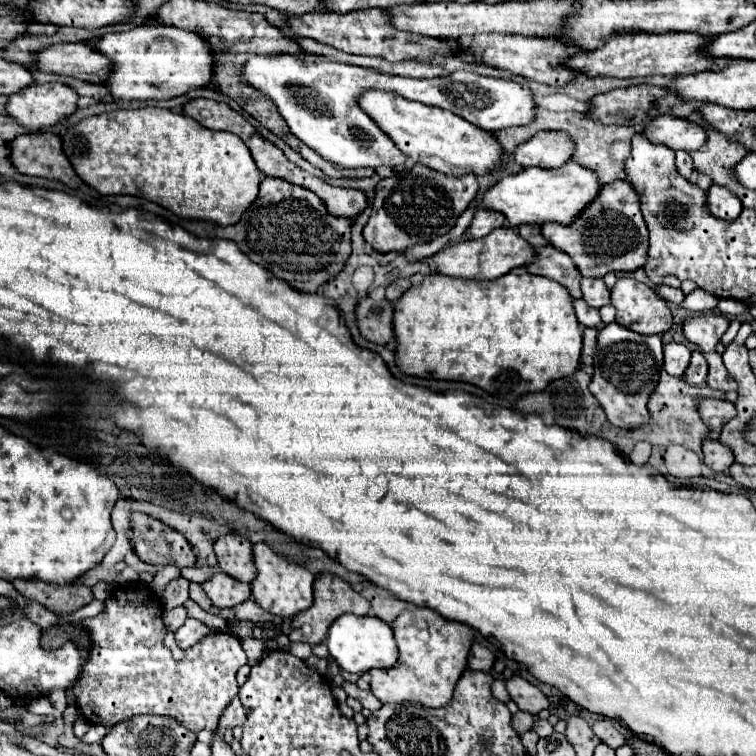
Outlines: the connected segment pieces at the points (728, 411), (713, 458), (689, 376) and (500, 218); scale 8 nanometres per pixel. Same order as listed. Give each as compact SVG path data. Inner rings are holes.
M698 399L698 413L704 421L704 425L712 431L712 433L720 433L722 427L736 415L734 403L724 401L724 399Z
M708 439L704 445L702 445L702 451L704 451L704 463L716 471L716 473L722 473L722 471L728 471L728 467L734 463L734 455L732 451L722 445L720 441L716 439Z
M692 351L692 361L690 361L690 367L688 367L688 371L684 373L684 379L686 379L688 383L702 385L702 383L706 383L706 373L708 373L706 359L702 357L702 353L698 353L698 351Z
M478 209L472 217L472 223L470 223L468 231L474 239L478 239L478 237L484 237L484 235L488 235L490 231L494 231L498 227L504 227L504 221L506 221L506 217L502 213Z

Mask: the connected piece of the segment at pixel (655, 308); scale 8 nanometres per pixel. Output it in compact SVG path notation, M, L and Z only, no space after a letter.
M634 277L618 279L612 287L612 305L616 307L616 323L636 333L664 333L672 325L672 315L664 299Z

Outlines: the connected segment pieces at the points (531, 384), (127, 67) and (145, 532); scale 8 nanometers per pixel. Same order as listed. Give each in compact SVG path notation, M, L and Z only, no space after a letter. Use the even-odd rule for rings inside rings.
M516 267L494 281L426 277L396 301L394 333L402 373L466 381L492 395L516 399L578 369L584 329L562 285Z
M140 25L130 31L122 33L108 33L96 41L92 41L92 47L110 59L112 67L108 73L108 79L102 83L114 99L172 99L178 95L188 93L196 87L206 87L212 81L212 55L210 45L198 35L190 31L182 31L178 27L166 27L166 25Z
M132 513L132 547L144 563L194 567L196 557L182 533L170 529L166 523L146 515Z

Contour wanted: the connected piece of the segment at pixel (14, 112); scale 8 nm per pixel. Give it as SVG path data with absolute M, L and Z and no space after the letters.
M64 83L28 85L26 89L8 95L6 115L30 131L56 125L60 119L76 111L78 95Z

